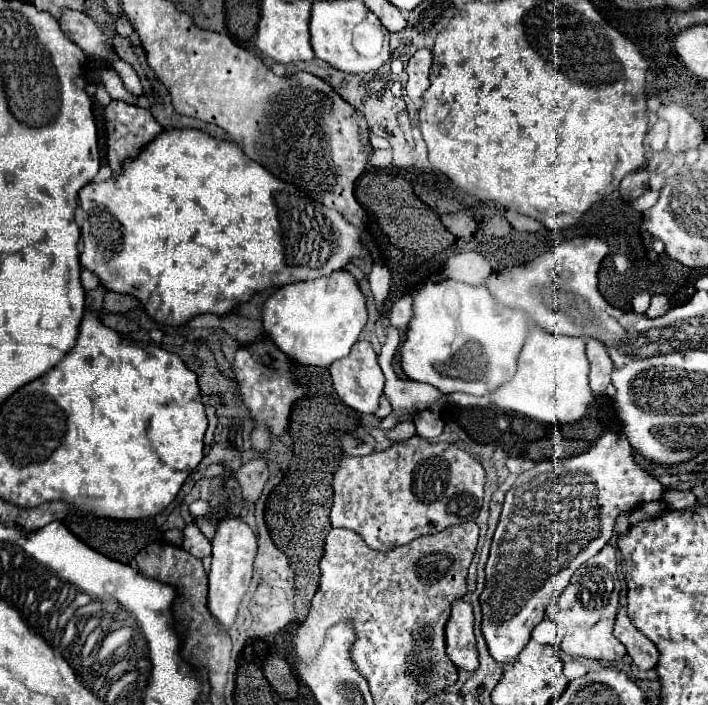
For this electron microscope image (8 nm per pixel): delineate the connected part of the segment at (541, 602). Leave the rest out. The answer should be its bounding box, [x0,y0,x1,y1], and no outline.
[481,432,663,662]

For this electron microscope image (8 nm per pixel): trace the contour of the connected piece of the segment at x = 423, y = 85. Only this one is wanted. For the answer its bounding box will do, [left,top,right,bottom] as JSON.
[405,48,431,102]

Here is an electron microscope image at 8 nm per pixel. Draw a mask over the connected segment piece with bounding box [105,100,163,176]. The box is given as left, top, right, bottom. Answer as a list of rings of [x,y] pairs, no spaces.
[[[111,100],[105,108],[107,120],[107,164],[115,176],[127,158],[135,158],[143,146],[159,136],[163,126],[145,108]]]

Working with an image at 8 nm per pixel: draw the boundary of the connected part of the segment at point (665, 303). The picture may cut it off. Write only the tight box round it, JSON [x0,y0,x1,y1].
[647,294,671,318]

